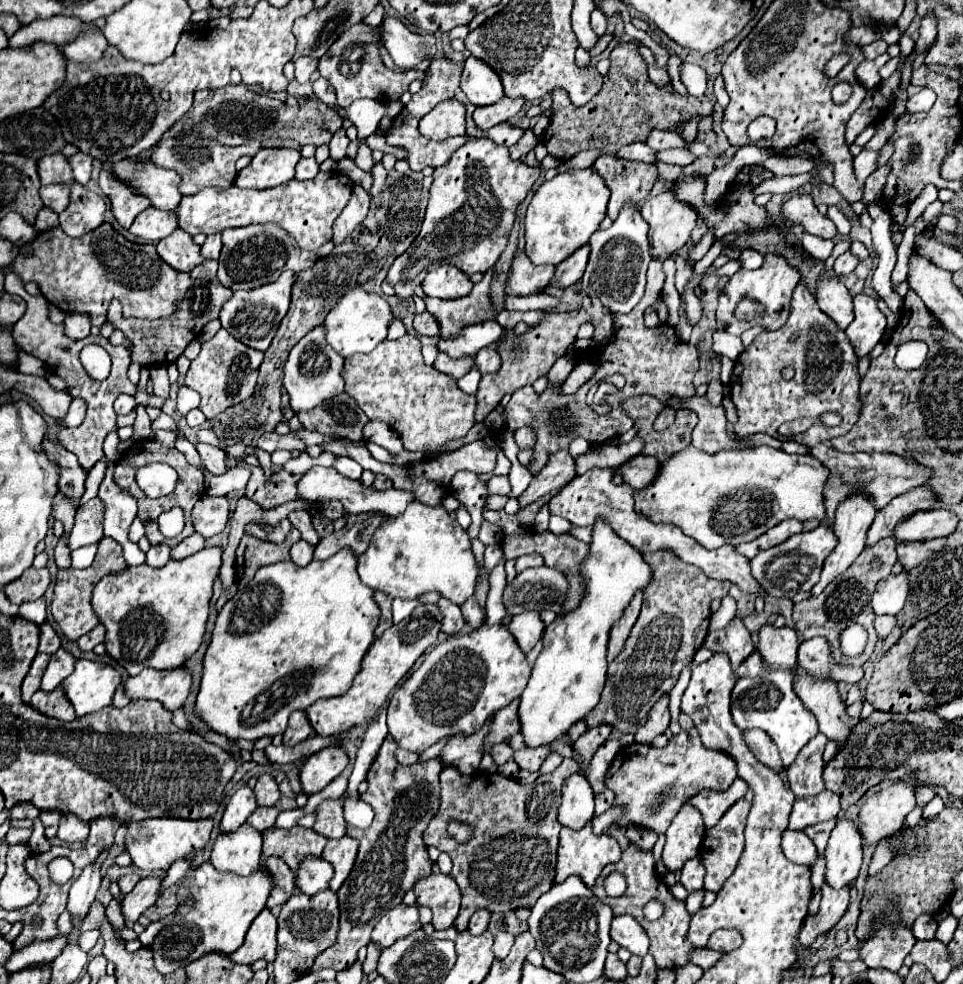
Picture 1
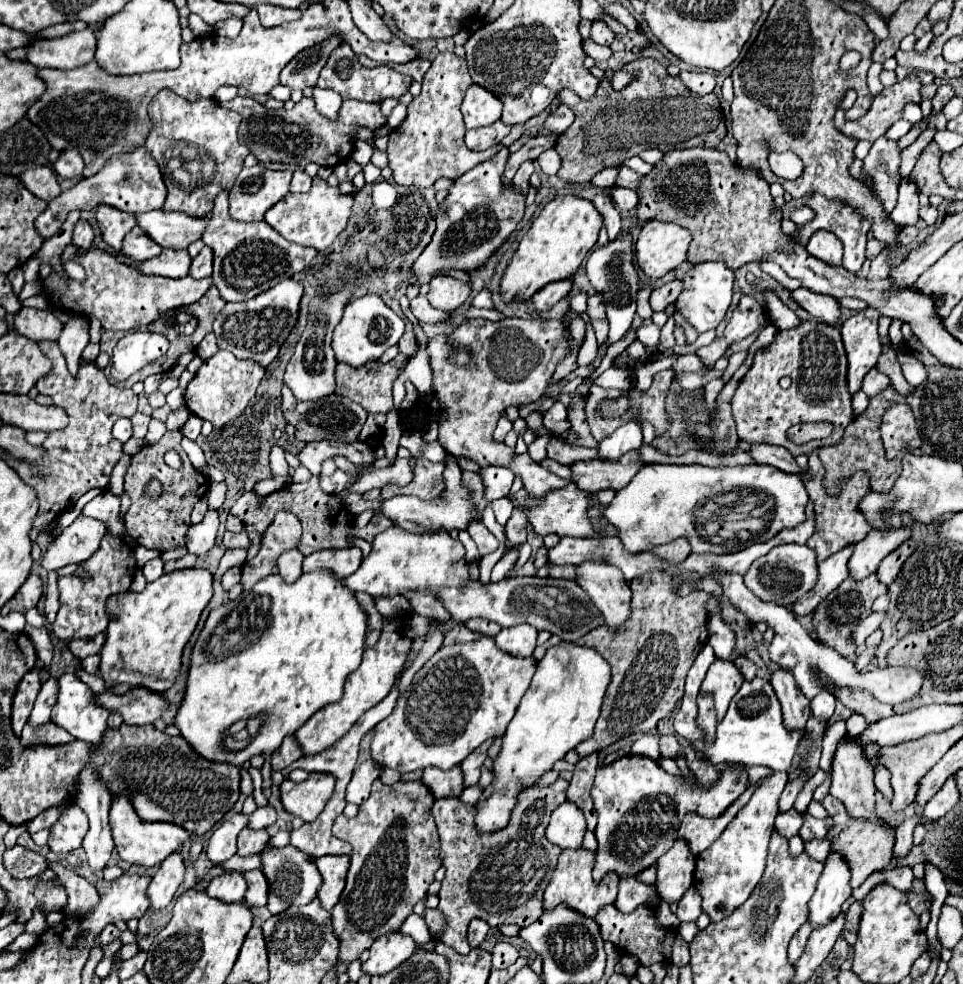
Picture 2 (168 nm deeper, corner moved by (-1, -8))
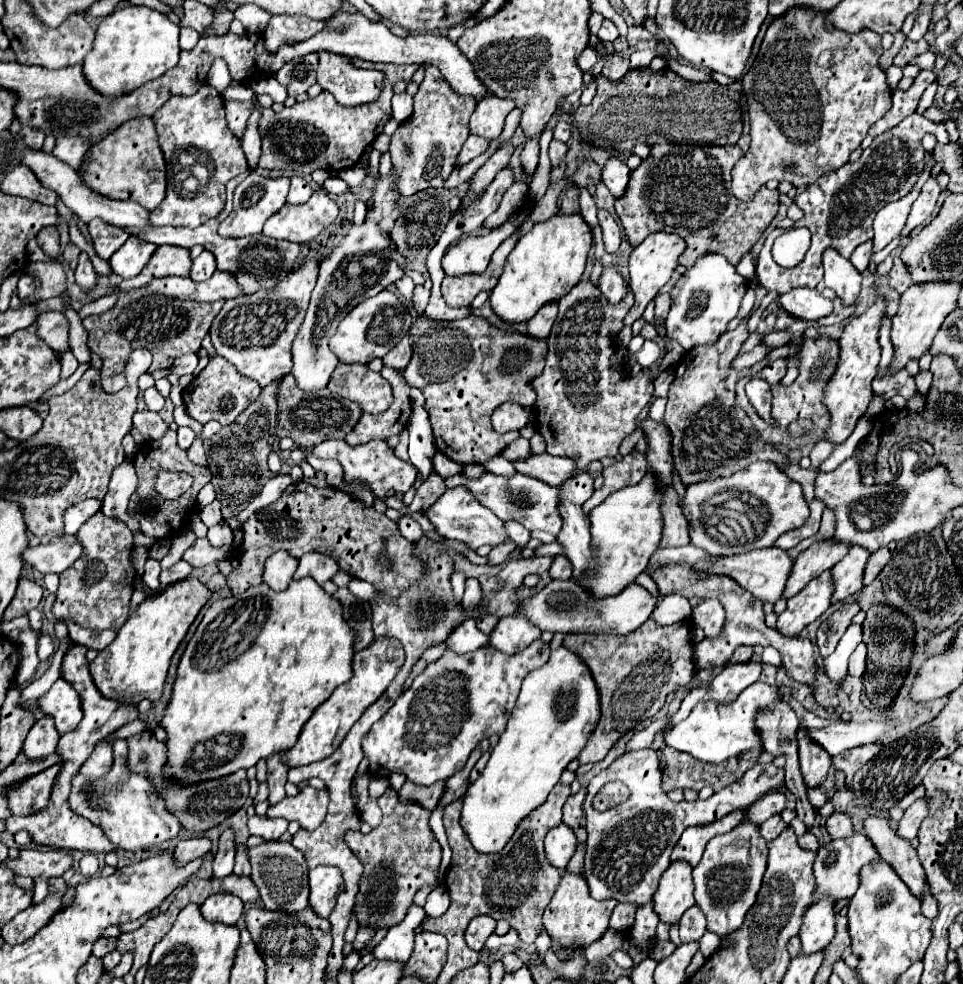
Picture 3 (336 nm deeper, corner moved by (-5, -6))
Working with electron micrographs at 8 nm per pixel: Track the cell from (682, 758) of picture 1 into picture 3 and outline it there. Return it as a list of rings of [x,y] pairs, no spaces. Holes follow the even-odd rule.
[[[652,748],[620,756],[616,762],[612,762],[606,770],[602,770],[590,780],[588,794],[584,800],[588,830],[584,876],[588,880],[592,898],[616,898],[618,902],[636,902],[638,906],[650,902],[658,888],[662,872],[670,866],[672,848],[688,826],[712,824],[714,820],[720,820],[736,808],[750,806],[768,788],[780,784],[784,784],[782,768],[776,768],[774,764],[756,764],[740,780],[722,788],[720,792],[714,792],[708,800],[672,802],[662,790],[662,774],[656,768],[656,752]],[[614,780],[620,780],[630,788],[630,798],[604,812],[594,810],[592,798],[606,782]]]

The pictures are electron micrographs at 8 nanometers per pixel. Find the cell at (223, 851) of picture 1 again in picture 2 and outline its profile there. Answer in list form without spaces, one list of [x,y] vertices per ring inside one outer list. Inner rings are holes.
[[[228,872],[224,876],[218,876],[206,888],[206,894],[210,894],[210,898],[218,898],[222,902],[238,902],[244,898],[244,892],[246,880],[240,872]]]

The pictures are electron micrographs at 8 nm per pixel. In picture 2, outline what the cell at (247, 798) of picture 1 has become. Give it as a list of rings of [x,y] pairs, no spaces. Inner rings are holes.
[[[234,814],[226,824],[220,824],[208,840],[206,856],[212,864],[222,864],[236,854],[236,836],[246,826],[246,814]]]

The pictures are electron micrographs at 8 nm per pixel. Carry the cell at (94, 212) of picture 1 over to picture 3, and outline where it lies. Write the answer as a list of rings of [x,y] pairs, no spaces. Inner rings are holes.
[[[80,252],[80,258],[78,258],[78,266],[74,270],[74,276],[76,276],[78,286],[82,290],[86,290],[86,292],[90,292],[92,286],[96,284],[96,272],[94,272],[92,262],[90,262],[90,258],[88,258],[86,252]]]

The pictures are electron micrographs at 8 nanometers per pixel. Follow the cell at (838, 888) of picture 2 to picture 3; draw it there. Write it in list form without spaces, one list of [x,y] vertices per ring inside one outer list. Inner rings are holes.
[[[824,896],[816,900],[804,914],[802,928],[798,934],[802,940],[802,952],[810,954],[826,948],[834,938],[834,932],[836,932],[836,902],[830,900],[830,896]]]

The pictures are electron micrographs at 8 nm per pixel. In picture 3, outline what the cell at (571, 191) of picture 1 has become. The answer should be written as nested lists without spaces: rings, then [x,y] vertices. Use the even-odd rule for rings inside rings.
[[[556,214],[550,220],[534,224],[534,228],[526,232],[526,236],[522,236],[516,248],[510,252],[504,272],[496,288],[490,292],[490,304],[494,312],[506,322],[528,320],[526,332],[530,332],[530,336],[548,336],[558,316],[558,302],[552,300],[560,300],[566,292],[570,292],[572,286],[580,282],[590,246],[592,228],[580,214]]]

